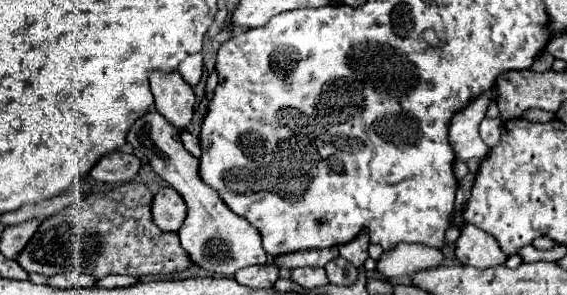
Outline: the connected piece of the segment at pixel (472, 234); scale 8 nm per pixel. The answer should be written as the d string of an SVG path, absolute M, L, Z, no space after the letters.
M475 225L461 227L461 237L457 241L455 253L463 265L471 265L481 271L505 265L507 261L507 255L501 251L497 241L489 233L477 229Z

